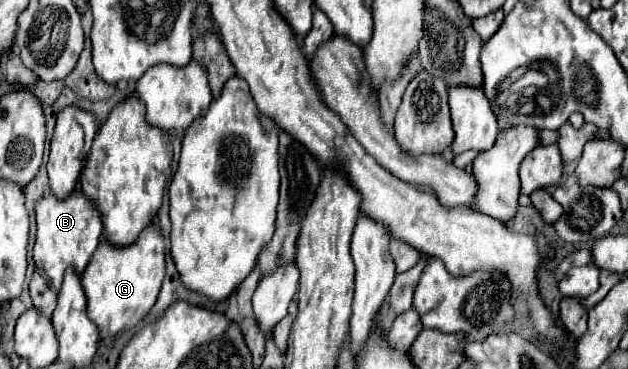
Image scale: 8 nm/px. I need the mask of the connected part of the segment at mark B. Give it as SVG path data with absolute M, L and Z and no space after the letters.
M74 191L70 193L66 199L58 199L56 195L44 195L42 199L36 201L36 243L34 243L34 261L36 261L36 267L38 271L48 279L50 287L54 291L60 289L60 283L62 283L62 277L64 277L64 271L66 267L74 267L76 273L82 273L94 253L94 249L98 247L100 243L100 237L102 237L102 217L100 217L100 209L94 205L94 201L90 201L88 197L84 197L80 191Z

